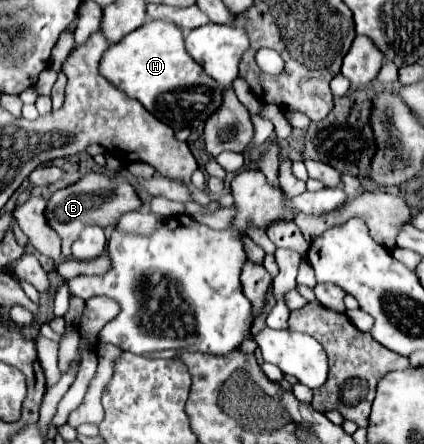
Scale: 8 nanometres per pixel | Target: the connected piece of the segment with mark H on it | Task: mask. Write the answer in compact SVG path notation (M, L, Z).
M148 20L110 46L98 66L100 74L128 98L138 100L150 114L170 128L198 130L222 104L222 88L184 50L182 30L168 20Z

